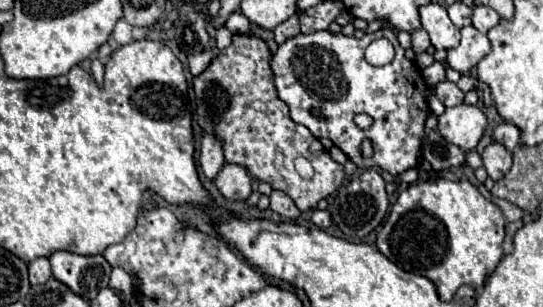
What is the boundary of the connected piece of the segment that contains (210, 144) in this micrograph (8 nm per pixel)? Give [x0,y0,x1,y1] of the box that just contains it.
[200,136,224,180]

